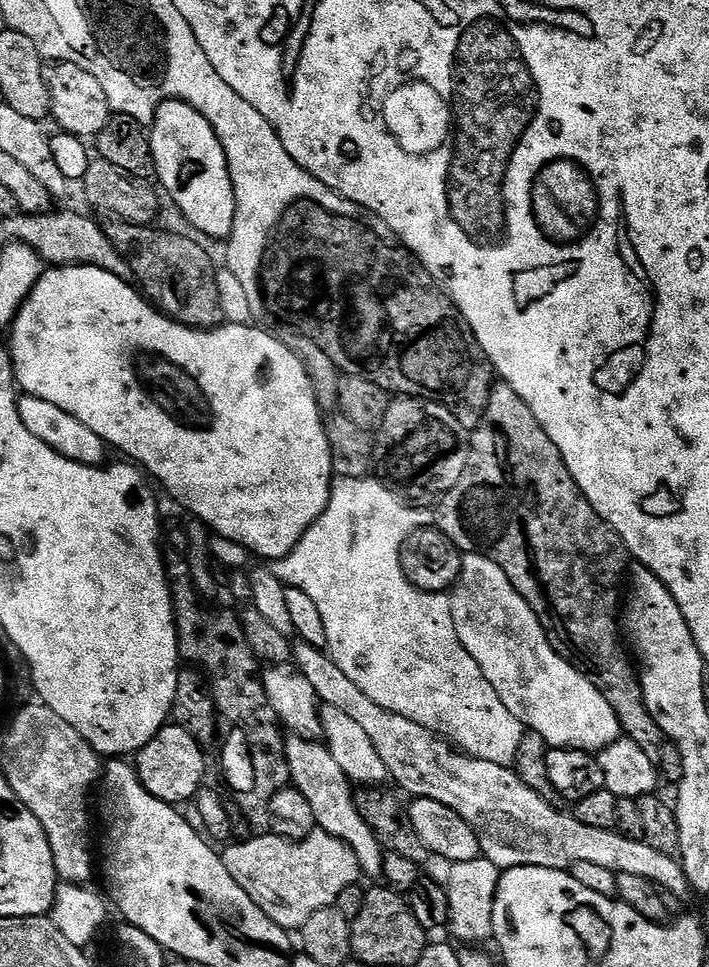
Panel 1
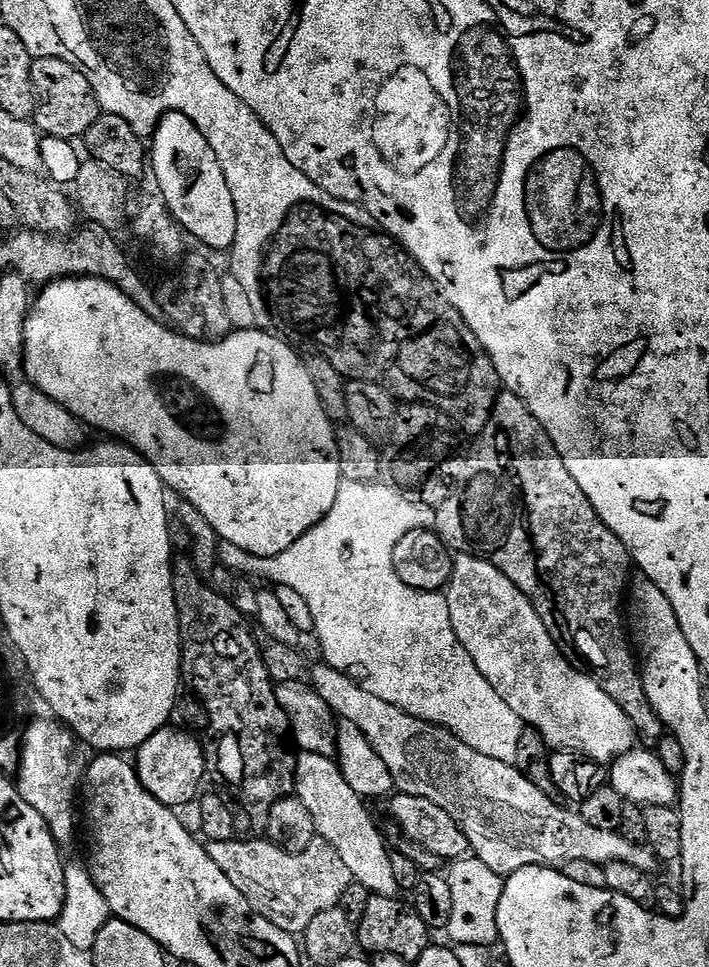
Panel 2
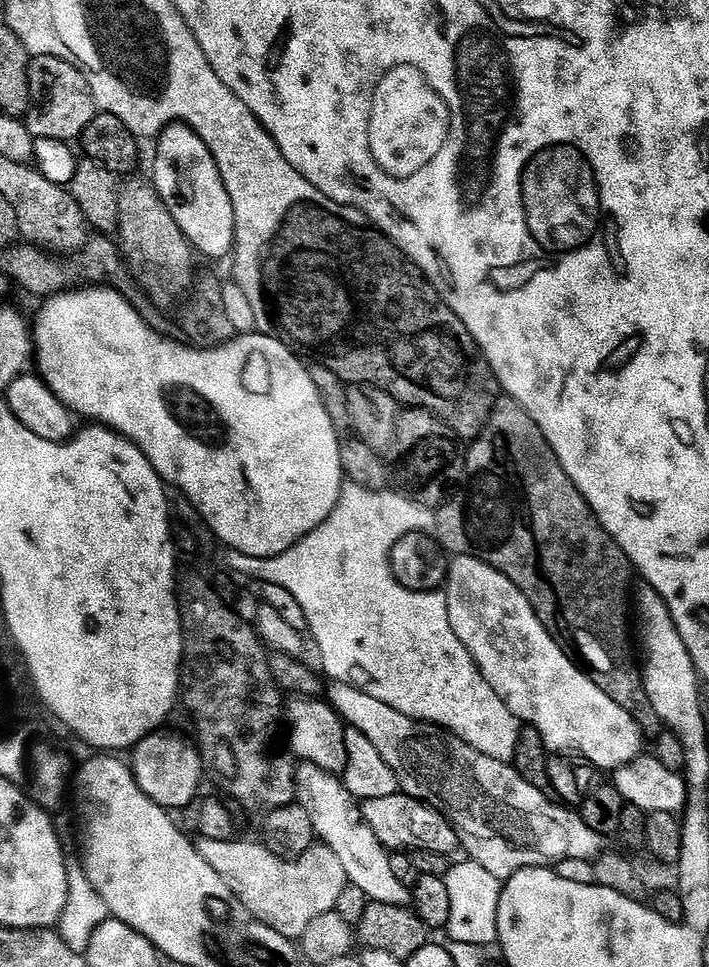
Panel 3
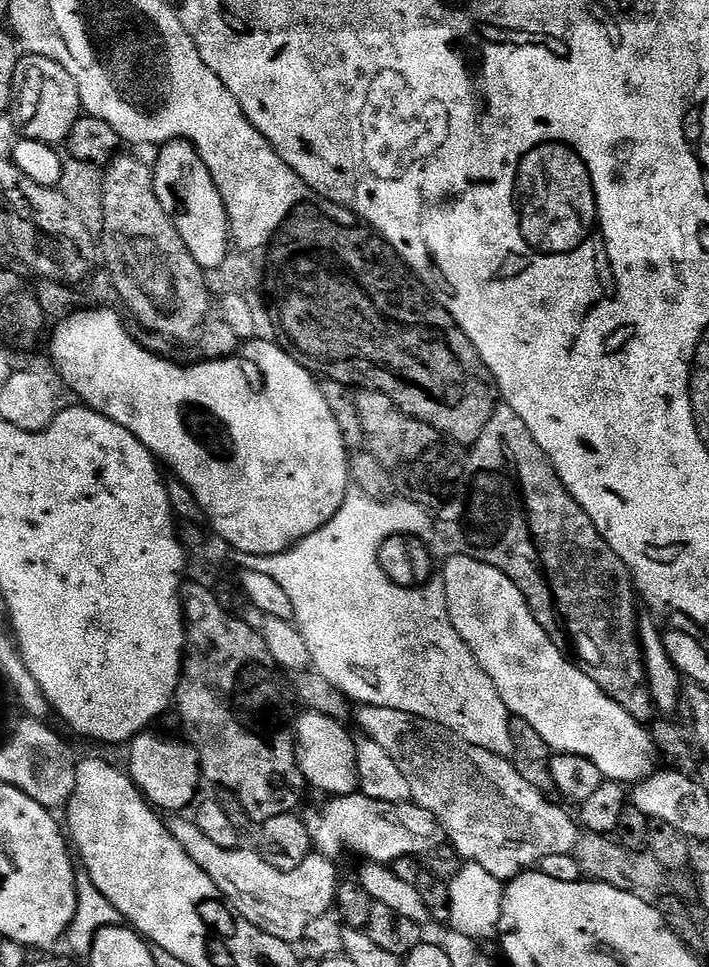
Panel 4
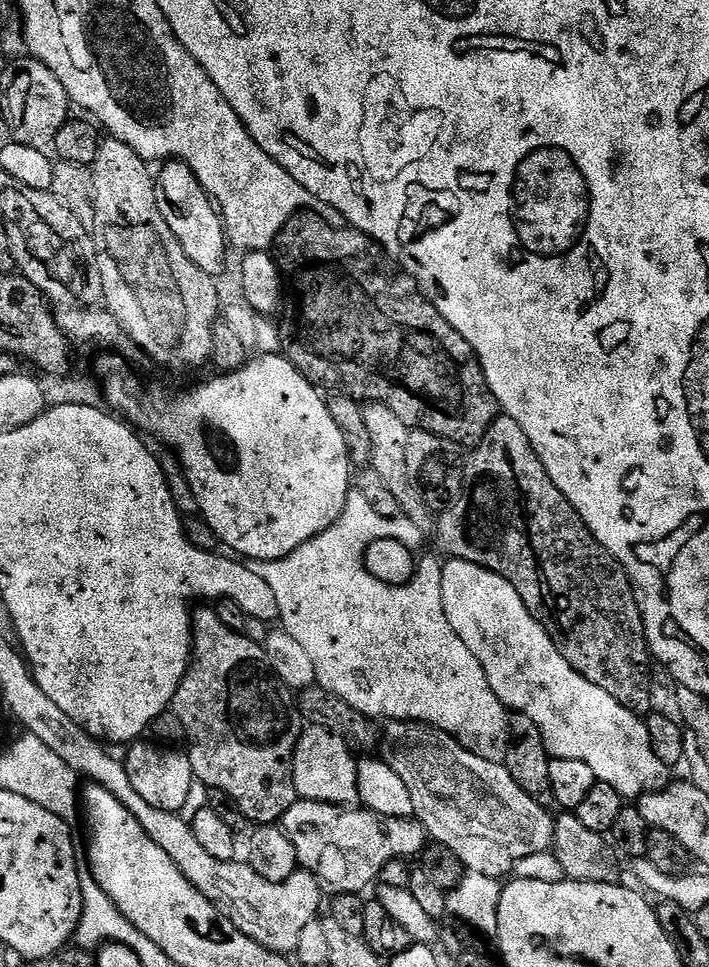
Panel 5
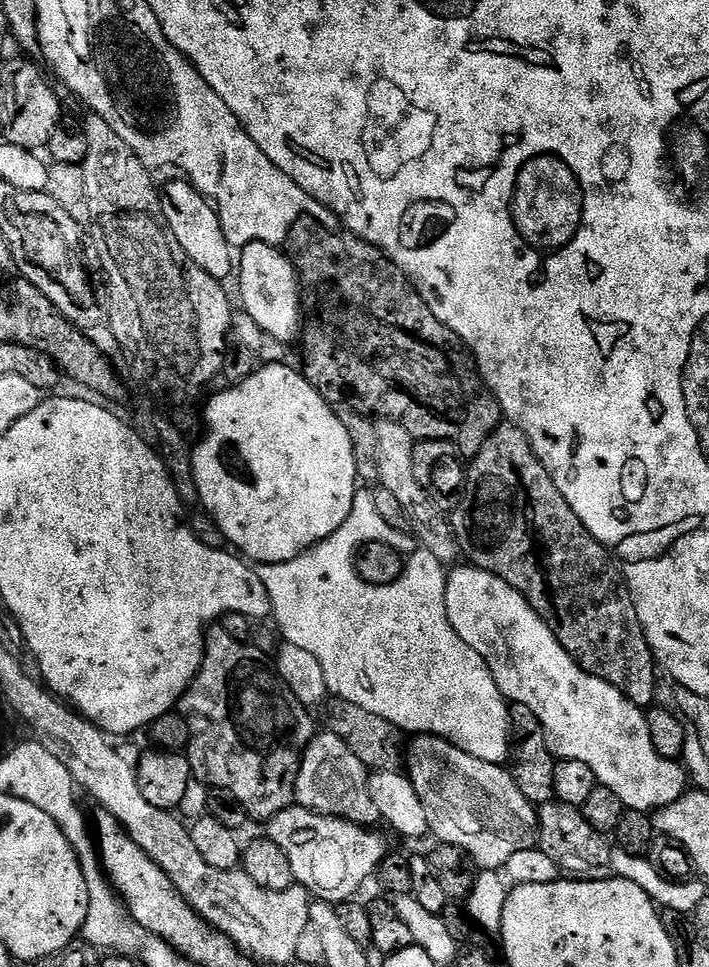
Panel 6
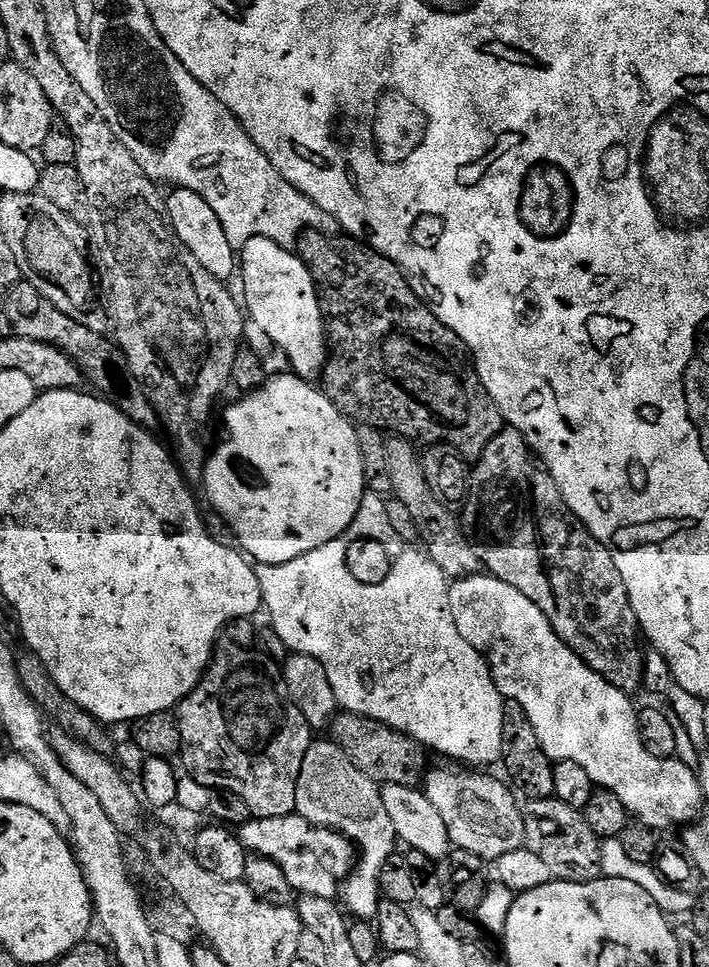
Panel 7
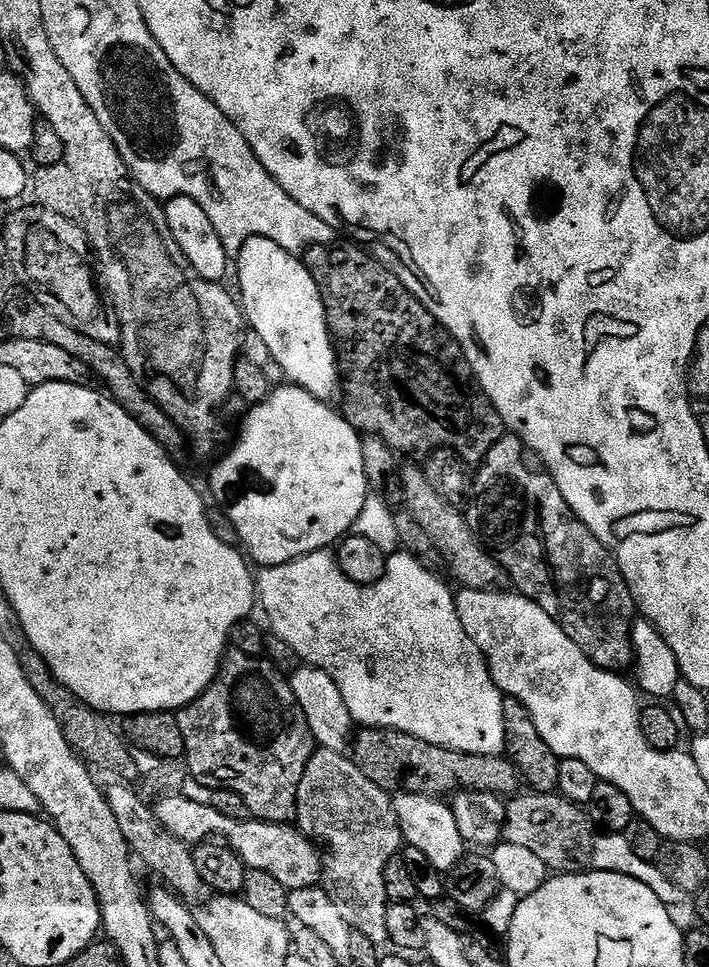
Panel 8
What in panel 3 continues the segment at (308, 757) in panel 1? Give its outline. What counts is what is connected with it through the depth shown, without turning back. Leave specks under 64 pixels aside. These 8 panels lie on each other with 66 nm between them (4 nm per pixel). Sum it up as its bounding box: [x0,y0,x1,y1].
[296,763,413,908]

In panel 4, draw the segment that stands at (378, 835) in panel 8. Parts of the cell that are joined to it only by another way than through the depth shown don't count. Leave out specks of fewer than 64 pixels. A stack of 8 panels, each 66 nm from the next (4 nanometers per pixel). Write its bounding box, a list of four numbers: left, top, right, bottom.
[294,710,358,797]

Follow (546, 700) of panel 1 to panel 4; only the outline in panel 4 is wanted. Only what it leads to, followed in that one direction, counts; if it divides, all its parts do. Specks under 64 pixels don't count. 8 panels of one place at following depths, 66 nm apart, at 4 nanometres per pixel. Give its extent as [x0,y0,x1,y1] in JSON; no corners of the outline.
[443,556,654,786]

